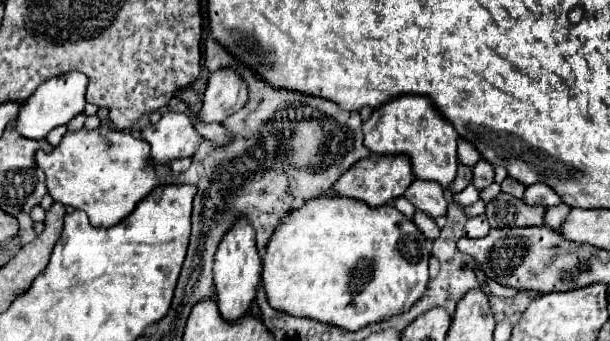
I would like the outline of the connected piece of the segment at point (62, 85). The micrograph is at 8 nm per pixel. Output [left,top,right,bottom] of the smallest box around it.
[16,72,88,140]

